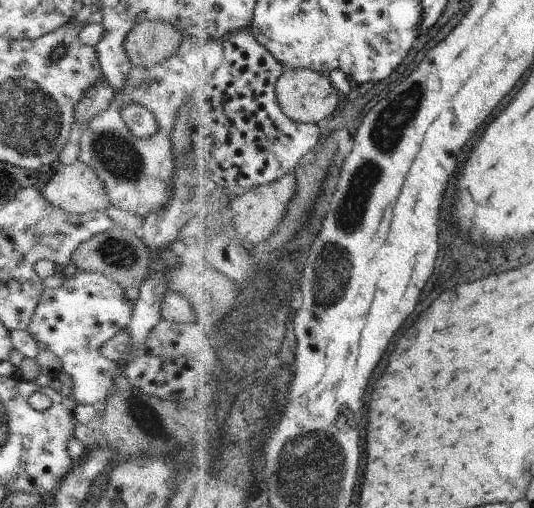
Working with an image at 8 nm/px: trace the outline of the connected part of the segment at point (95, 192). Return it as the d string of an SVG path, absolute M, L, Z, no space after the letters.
M75 160L72 164L65 166L57 165L54 175L46 184L42 194L51 206L57 206L57 208L73 214L105 210L110 205L104 184L97 178L93 168L89 164L85 164L85 162L81 162L81 160Z

